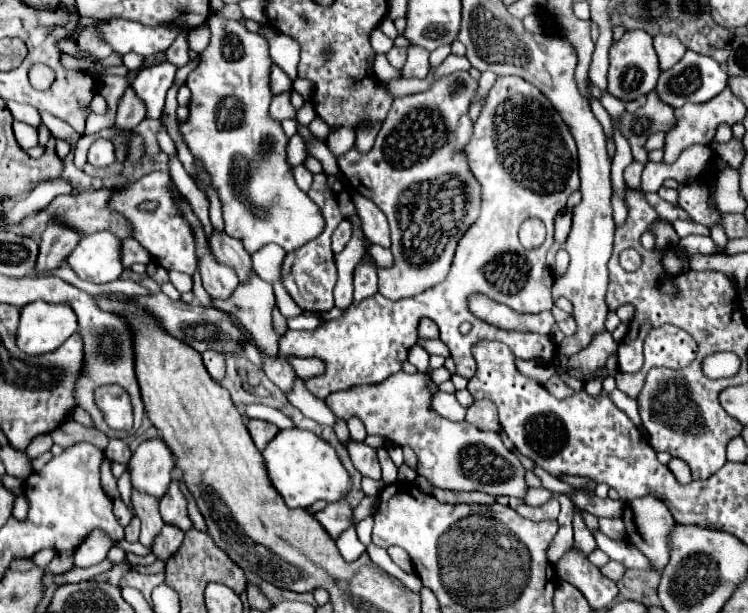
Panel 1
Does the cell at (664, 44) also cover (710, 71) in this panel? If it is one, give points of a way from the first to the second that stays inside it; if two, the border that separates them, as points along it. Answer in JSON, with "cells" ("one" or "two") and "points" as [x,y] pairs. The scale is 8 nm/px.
{"cells":"two","points":[[661,72],[669,71],[672,69],[672,67],[675,67],[676,63],[679,63],[680,59],[684,58],[684,55],[686,54],[687,50]]}

